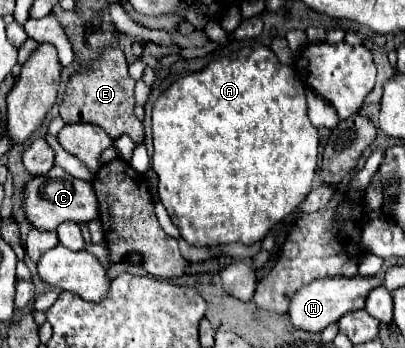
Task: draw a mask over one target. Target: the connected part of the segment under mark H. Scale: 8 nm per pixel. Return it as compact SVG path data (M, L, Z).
M335 276L335 278L321 278L317 282L307 284L305 288L299 288L297 294L291 298L291 306L289 306L289 322L297 328L297 330L305 330L305 332L321 332L325 330L329 324L337 322L341 316L345 316L347 312L355 312L361 310L365 306L365 298L367 294L377 288L379 284L383 284L379 278L363 278L363 276Z

